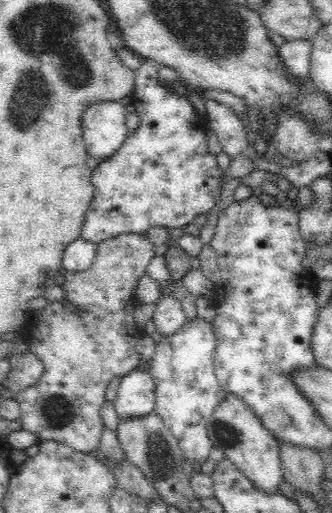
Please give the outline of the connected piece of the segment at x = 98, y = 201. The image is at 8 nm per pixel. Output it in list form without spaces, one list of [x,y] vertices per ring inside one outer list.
[[[146,61],[141,62],[138,68],[135,69],[135,87],[131,91],[132,97],[131,104],[135,107],[135,114],[139,116],[138,127],[131,133],[128,133],[127,139],[122,143],[121,147],[107,159],[101,159],[98,165],[92,171],[92,184],[94,185],[94,196],[89,204],[89,209],[85,214],[85,221],[81,230],[81,238],[89,241],[90,243],[97,244],[121,234],[145,234],[149,227],[165,227],[165,228],[182,228],[184,225],[191,223],[195,215],[201,215],[201,213],[208,213],[210,209],[215,207],[215,203],[219,199],[219,185],[221,185],[221,175],[224,170],[217,167],[217,160],[215,156],[211,155],[207,150],[207,139],[205,138],[206,129],[204,127],[204,117],[200,116],[194,109],[193,105],[180,97],[179,94],[175,94],[175,88],[169,89],[162,87],[159,84],[159,78],[157,75],[157,68],[153,65],[148,65]]]

